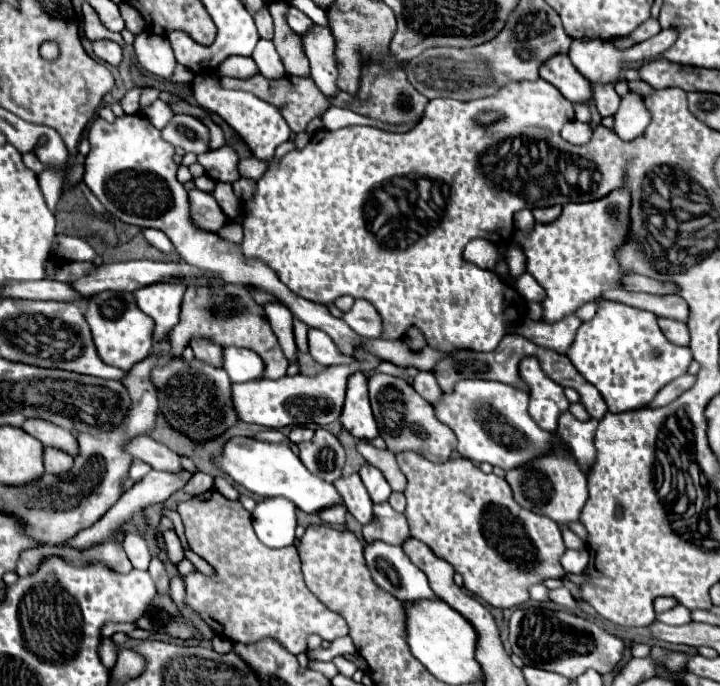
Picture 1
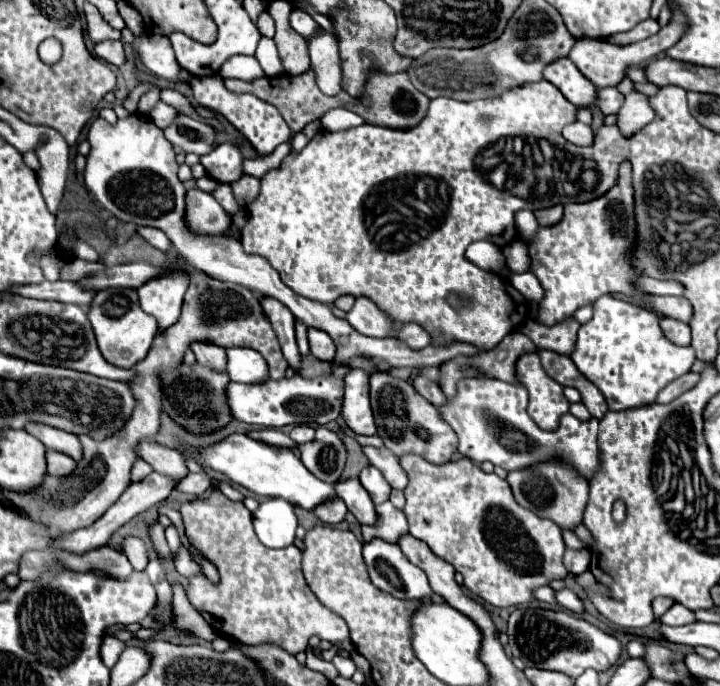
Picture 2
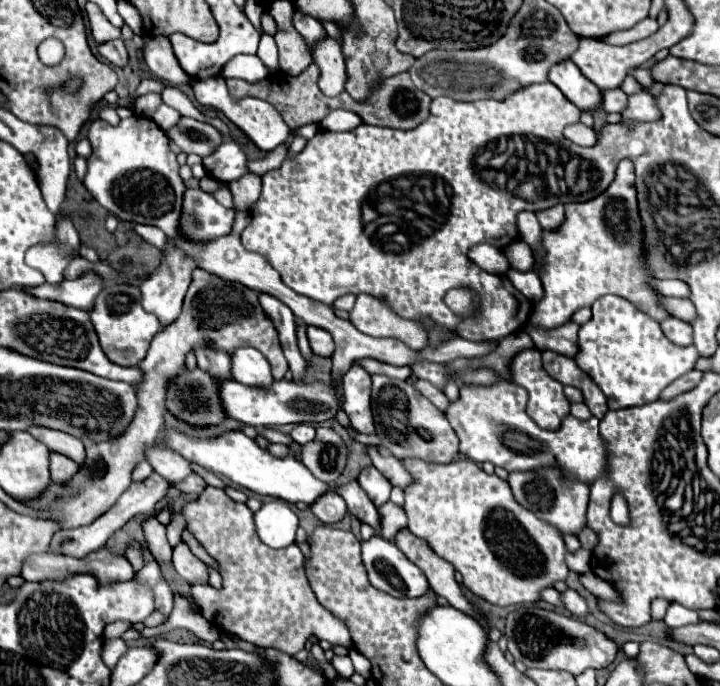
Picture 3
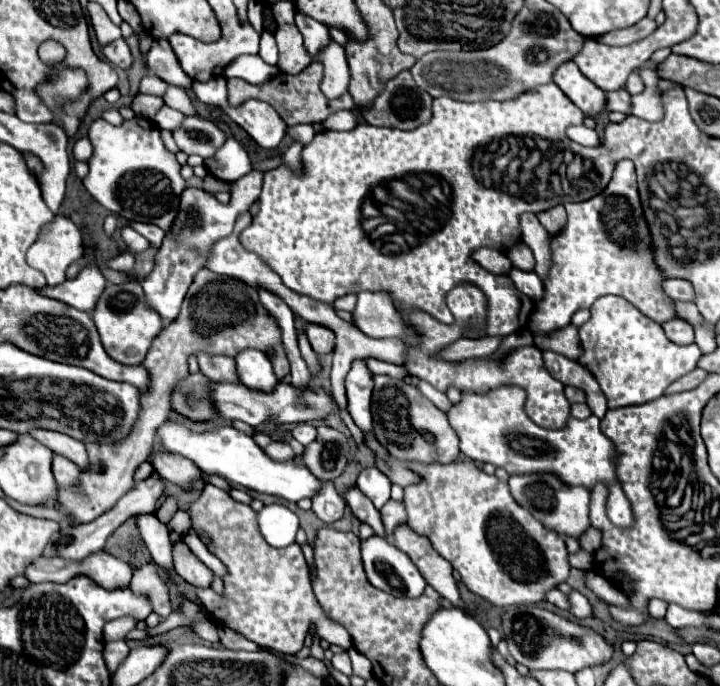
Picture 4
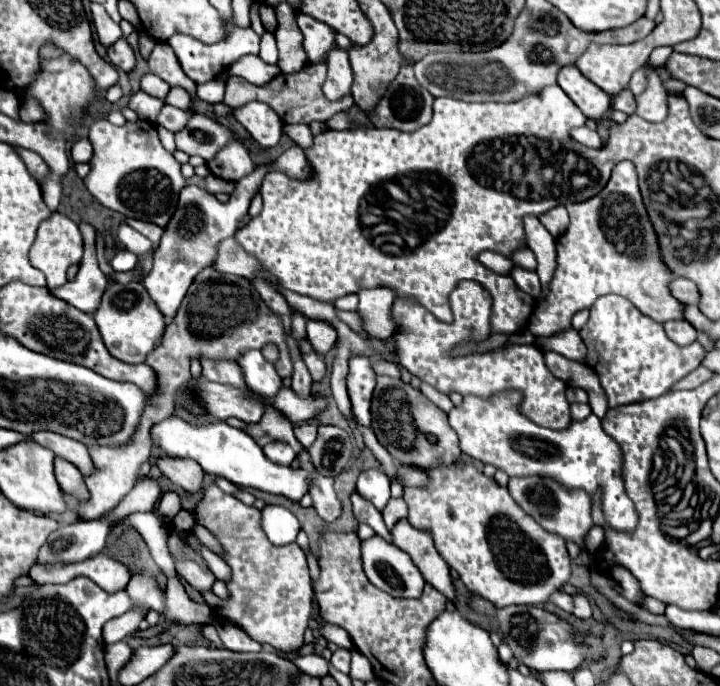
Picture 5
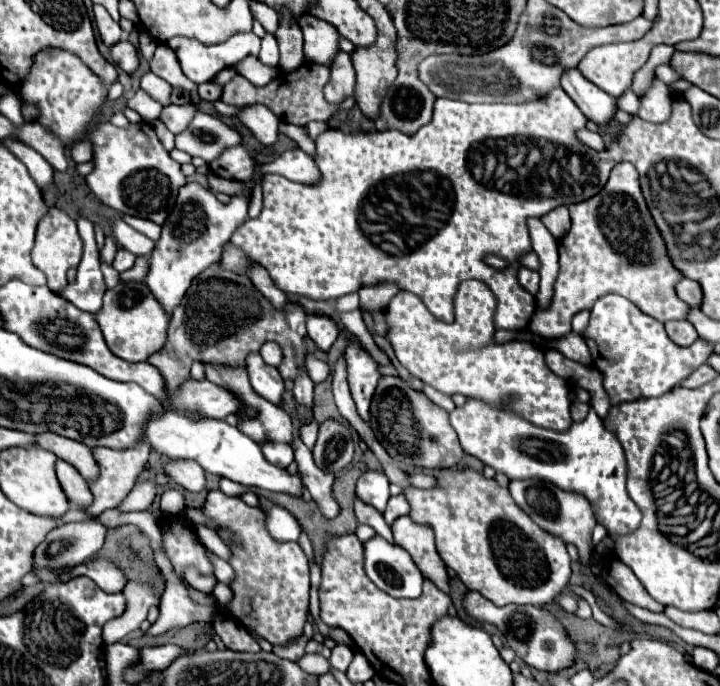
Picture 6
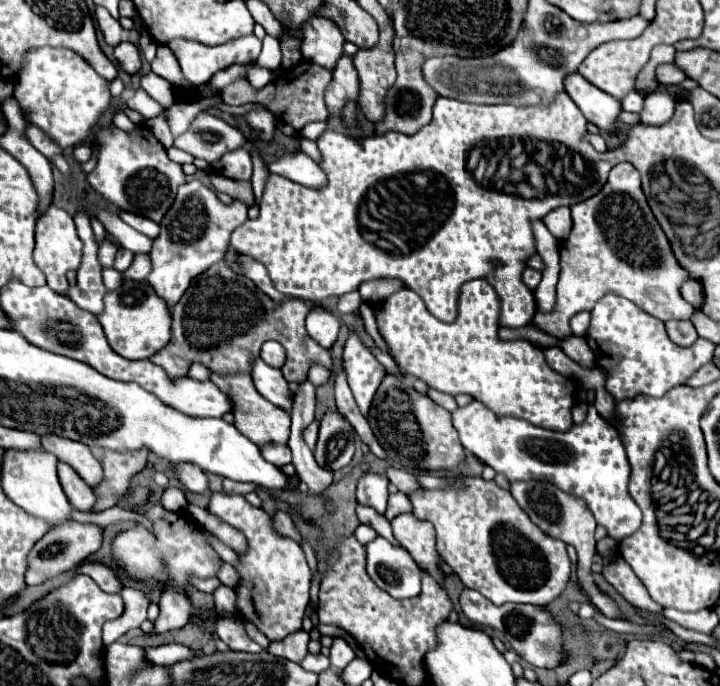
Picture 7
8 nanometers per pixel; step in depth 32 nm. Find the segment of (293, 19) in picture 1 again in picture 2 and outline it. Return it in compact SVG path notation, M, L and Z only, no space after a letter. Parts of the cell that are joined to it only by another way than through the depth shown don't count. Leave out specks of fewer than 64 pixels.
M294 8L292 14L290 14L290 24L292 28L302 34L306 40L310 40L312 36L318 36L320 32L320 26L316 24L316 20L312 16L308 16L306 12L302 12L300 8Z

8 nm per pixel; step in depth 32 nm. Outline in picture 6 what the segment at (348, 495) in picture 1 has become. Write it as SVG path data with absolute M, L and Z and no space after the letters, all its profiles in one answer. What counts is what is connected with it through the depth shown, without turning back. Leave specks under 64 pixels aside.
M356 498L354 510L356 510L356 518L358 518L360 524L372 526L372 528L376 530L376 534L380 534L382 538L386 538L388 542L394 542L394 540L392 540L392 530L390 530L390 526L384 522L384 516L382 516L378 510L374 510L374 506L364 504L364 502L360 502L360 500Z

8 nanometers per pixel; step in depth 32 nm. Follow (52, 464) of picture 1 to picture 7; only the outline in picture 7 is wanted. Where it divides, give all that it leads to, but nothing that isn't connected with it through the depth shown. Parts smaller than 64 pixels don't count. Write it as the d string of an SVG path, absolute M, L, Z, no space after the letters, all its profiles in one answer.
M58 464L58 478L60 484L70 500L70 504L80 510L80 512L94 512L94 502L96 502L96 494L94 490L74 472L72 466L66 464Z

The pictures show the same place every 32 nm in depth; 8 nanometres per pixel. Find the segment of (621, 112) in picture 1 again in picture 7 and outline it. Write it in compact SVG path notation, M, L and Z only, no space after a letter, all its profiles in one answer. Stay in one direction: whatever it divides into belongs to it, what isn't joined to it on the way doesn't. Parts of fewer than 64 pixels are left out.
M658 83L656 90L648 93L644 110L640 112L642 122L656 126L664 124L672 118L675 110L675 101L667 94L666 86Z

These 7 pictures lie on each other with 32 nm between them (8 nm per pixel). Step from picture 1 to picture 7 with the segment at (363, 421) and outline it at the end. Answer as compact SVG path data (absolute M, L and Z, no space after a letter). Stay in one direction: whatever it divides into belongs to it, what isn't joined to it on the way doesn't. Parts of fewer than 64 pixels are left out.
M350 328L344 346L344 370L348 376L350 390L360 406L362 414L368 414L372 398L386 376L386 368L376 360L374 352L362 342L360 334Z

